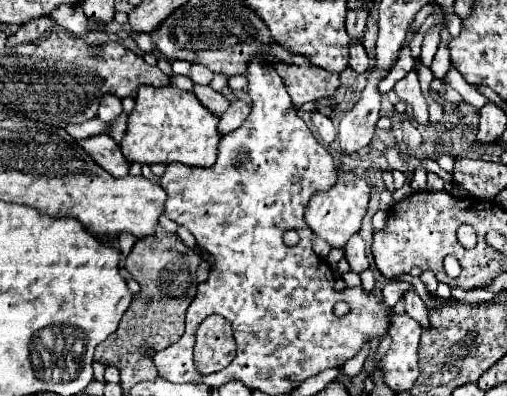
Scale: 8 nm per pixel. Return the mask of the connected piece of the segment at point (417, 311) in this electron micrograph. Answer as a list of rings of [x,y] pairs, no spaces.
[[[416,291],[404,293],[404,299],[406,299],[406,313],[408,313],[412,319],[416,319],[422,329],[426,329],[426,327],[430,325],[430,321],[428,321],[428,311],[426,311],[422,299],[416,295]]]

